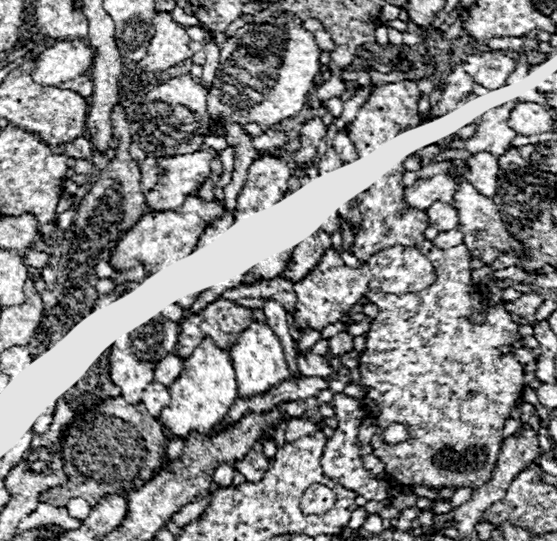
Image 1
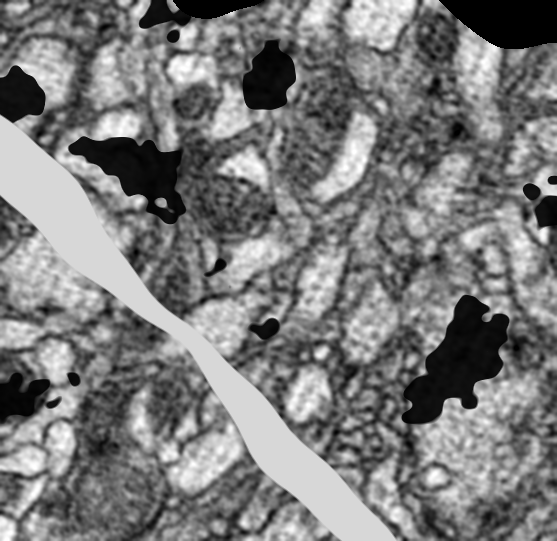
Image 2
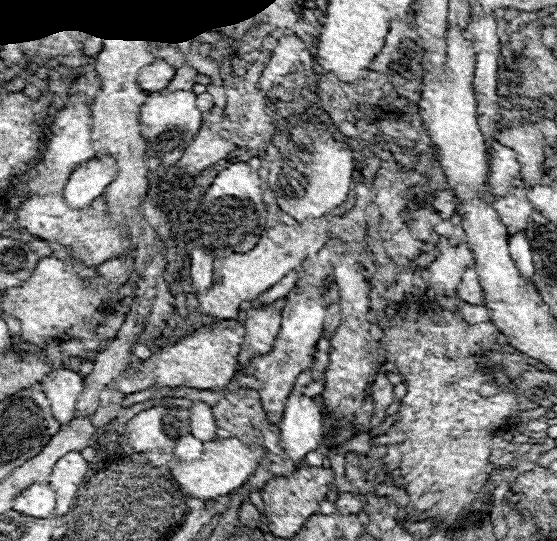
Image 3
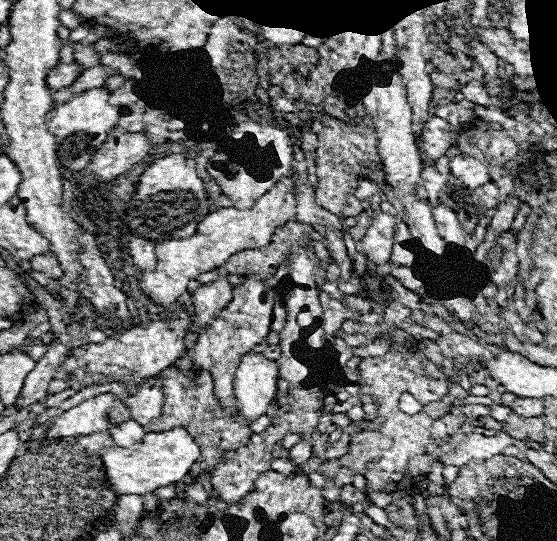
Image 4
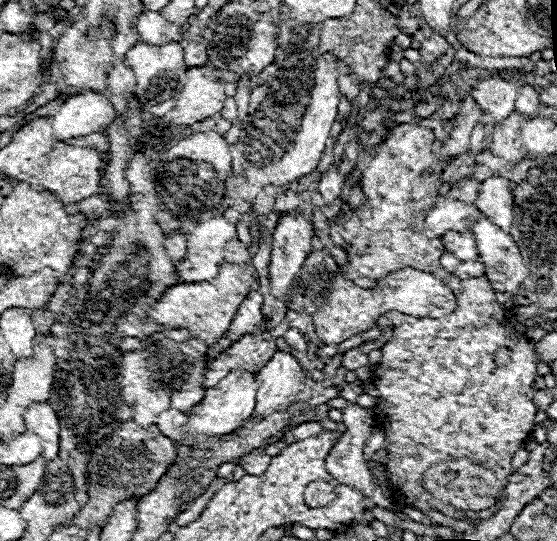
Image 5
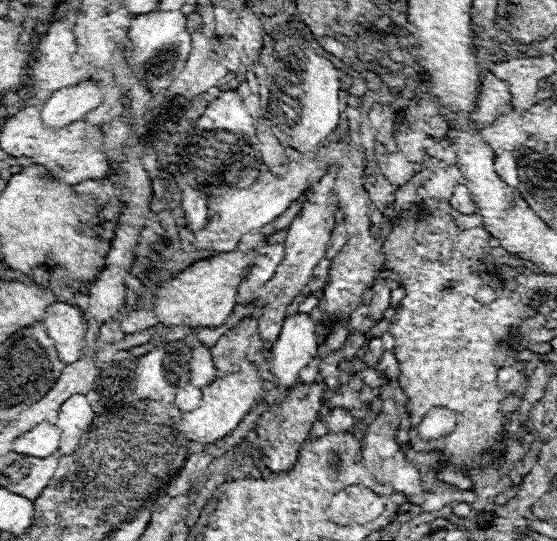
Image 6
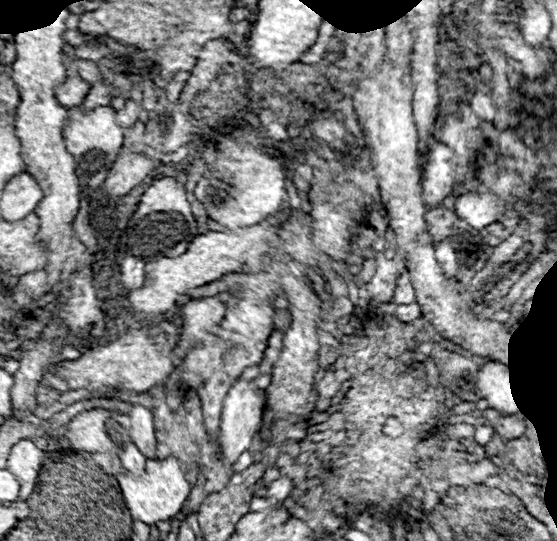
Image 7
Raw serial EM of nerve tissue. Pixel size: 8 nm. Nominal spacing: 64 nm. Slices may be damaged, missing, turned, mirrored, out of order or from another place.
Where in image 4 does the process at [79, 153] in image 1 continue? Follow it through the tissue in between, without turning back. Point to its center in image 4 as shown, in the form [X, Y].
[48, 267]

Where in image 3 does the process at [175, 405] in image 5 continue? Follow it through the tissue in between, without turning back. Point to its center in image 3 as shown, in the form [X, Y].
[203, 425]

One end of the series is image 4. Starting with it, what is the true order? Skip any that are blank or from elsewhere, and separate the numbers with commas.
4, 7, 3, 6, 2, 1, 5

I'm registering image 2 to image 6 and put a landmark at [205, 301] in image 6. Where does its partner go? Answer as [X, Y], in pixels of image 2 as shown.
[214, 335]

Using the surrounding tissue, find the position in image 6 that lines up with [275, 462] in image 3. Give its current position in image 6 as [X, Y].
[269, 391]

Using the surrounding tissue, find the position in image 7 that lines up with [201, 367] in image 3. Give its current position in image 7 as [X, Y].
[138, 365]

